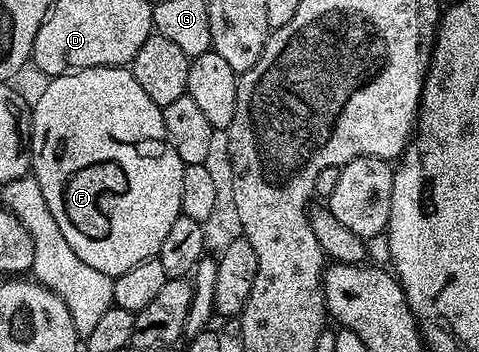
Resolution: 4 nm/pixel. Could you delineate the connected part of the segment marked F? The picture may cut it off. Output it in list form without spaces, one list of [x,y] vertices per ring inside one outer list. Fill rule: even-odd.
[[[98,66],[97,68],[85,68],[73,70],[65,74],[56,74],[51,82],[39,94],[35,107],[29,110],[29,145],[31,148],[30,173],[41,184],[41,192],[45,196],[45,204],[49,212],[53,212],[53,220],[57,220],[57,228],[61,228],[61,236],[69,243],[69,248],[89,264],[97,272],[105,272],[112,276],[121,272],[129,272],[133,264],[141,264],[146,258],[154,258],[159,253],[161,243],[169,232],[173,220],[177,220],[183,213],[181,208],[181,176],[183,175],[183,161],[181,156],[173,148],[173,144],[167,138],[165,132],[165,120],[163,119],[163,107],[158,106],[137,84],[137,80],[131,75],[130,69],[121,66]]]

